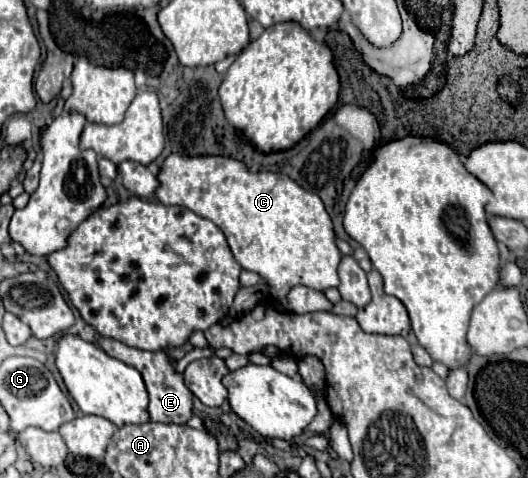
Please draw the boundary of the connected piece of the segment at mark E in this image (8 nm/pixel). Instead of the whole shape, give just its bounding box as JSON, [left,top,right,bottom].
[101,339,193,423]

